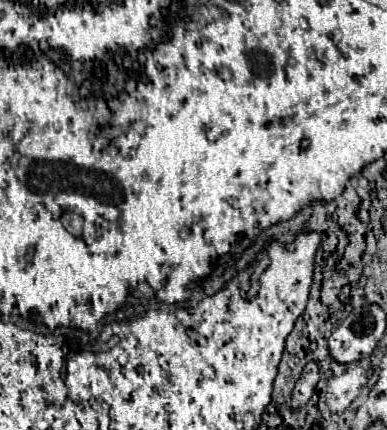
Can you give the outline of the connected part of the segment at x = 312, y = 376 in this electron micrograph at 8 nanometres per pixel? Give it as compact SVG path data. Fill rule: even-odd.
M309 362L309 364L303 368L303 372L301 372L301 376L299 376L299 380L297 380L295 388L293 388L291 406L293 406L293 408L305 406L307 400L311 398L311 394L315 392L317 382L319 382L319 366L317 366L317 362Z

